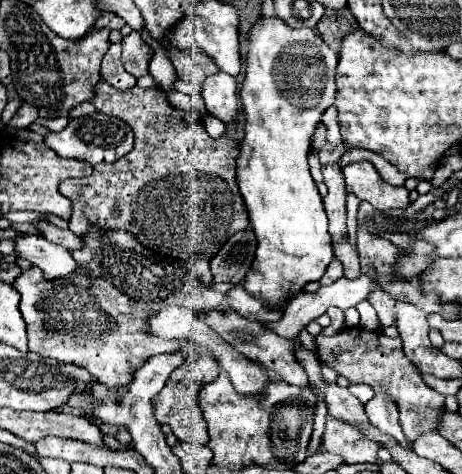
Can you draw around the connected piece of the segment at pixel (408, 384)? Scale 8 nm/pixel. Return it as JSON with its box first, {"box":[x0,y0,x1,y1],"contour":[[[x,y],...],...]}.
{"box":[316,328,444,442],"contour":[[[346,328],[330,338],[318,336],[316,350],[326,366],[334,368],[352,384],[368,384],[374,388],[374,392],[390,394],[400,408],[400,426],[408,442],[414,442],[418,436],[422,436],[422,432],[438,432],[438,420],[444,412],[444,396],[428,388],[418,368],[406,360],[406,354],[402,352],[402,340],[398,336],[388,338],[382,332]]]}

